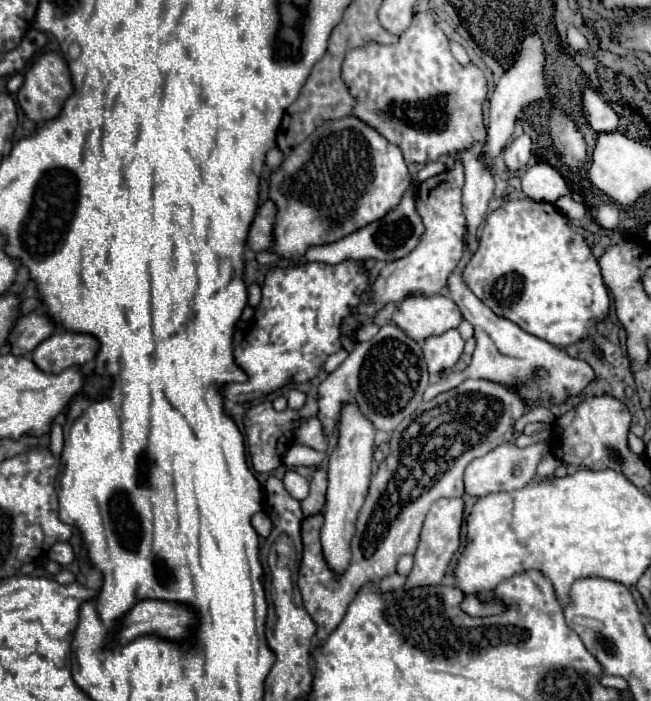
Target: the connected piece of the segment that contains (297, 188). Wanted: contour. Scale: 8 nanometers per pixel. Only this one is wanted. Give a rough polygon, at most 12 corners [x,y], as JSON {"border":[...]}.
{"border":[[352,115],[272,171],[272,253],[300,263],[392,211],[402,151]]}

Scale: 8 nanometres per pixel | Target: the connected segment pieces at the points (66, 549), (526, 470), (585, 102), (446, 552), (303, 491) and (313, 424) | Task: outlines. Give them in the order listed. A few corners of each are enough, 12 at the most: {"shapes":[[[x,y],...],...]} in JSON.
{"shapes":[[[56,543],[48,551],[52,561],[62,567],[74,561],[74,551],[68,543]],[[504,443],[464,471],[466,495],[512,491],[536,475],[548,443]],[[594,89],[582,107],[594,131],[616,131],[618,115]],[[438,499],[406,589],[438,585],[460,549],[464,499]],[[288,469],[284,487],[294,499],[306,499],[308,479]],[[316,417],[302,423],[296,441],[326,453],[328,435]]]}

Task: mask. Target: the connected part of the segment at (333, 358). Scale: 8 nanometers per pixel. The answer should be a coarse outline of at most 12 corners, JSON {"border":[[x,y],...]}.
{"border":[[346,349],[332,353],[324,369],[326,373],[334,371],[348,357]]}

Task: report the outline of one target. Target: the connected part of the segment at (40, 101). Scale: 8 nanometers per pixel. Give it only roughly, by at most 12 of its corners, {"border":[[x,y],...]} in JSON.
{"border":[[64,59],[32,63],[18,103],[36,123],[56,119],[70,95]]}

